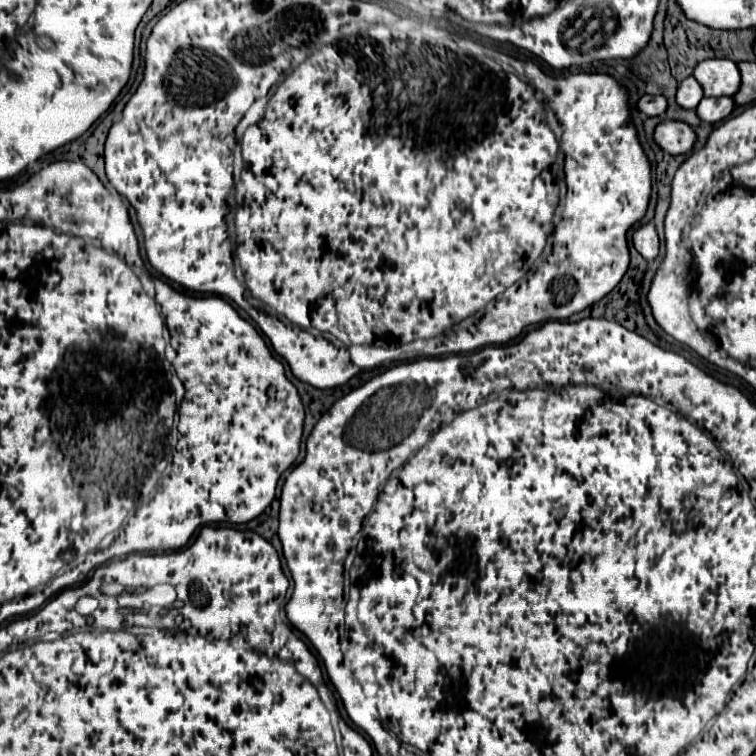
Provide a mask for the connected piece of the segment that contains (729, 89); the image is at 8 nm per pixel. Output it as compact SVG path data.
M707 59L701 61L695 71L695 79L703 87L705 97L723 97L733 95L739 89L739 69L733 61L727 59Z

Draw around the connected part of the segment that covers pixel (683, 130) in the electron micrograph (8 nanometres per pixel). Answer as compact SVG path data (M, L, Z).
M661 121L653 131L655 143L669 155L687 153L695 143L695 131L683 121Z

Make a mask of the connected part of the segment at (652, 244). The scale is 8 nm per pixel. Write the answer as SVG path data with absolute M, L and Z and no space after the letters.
M645 223L645 225L637 227L633 233L633 245L647 261L653 261L659 253L659 237L657 237L655 225Z

